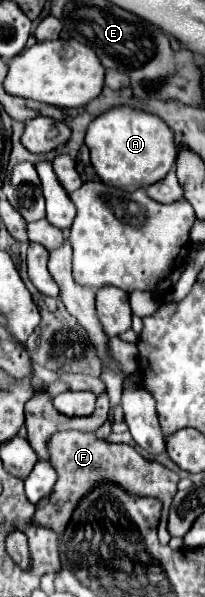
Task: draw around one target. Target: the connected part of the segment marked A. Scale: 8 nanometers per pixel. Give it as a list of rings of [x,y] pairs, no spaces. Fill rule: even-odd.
[[[116,106],[96,116],[86,130],[86,146],[90,148],[92,166],[100,180],[126,192],[162,180],[172,170],[178,156],[174,132],[168,124],[160,116],[130,106]]]

